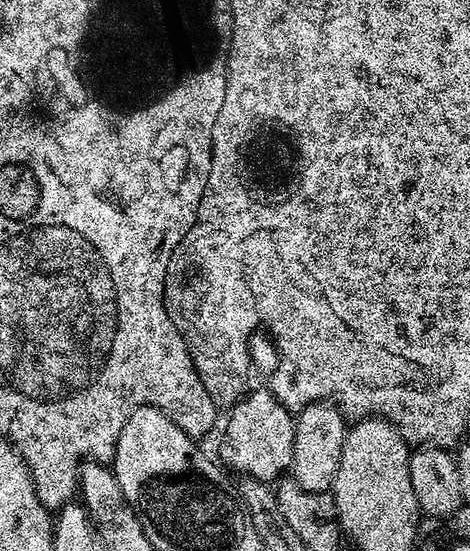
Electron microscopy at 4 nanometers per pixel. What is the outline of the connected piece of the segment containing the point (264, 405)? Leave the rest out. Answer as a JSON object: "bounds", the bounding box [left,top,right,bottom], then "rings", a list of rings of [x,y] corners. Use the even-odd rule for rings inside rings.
{"bounds":[219,389,296,483],"rings":[[[271,389],[256,390],[253,394],[252,391],[245,393],[227,414],[228,423],[224,426],[224,439],[220,442],[219,461],[229,471],[237,470],[237,475],[266,483],[271,483],[285,472],[291,471],[296,420],[293,411],[287,410],[272,395]]]}

